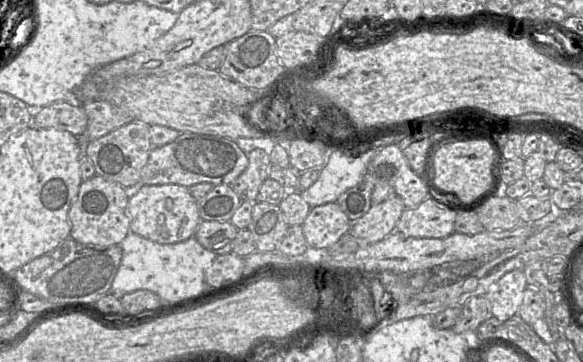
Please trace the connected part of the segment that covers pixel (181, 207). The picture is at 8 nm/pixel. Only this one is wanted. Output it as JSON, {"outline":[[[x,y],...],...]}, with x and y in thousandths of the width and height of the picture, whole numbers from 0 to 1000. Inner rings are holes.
{"outline":[[[305,508],[245,511],[221,547],[223,638],[274,674],[317,666],[333,652],[345,613],[340,558],[322,517]]]}

